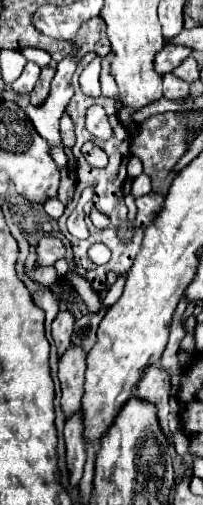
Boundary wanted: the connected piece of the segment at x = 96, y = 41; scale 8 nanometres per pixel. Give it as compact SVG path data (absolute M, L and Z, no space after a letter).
M91 19L87 21L81 29L79 29L79 35L77 35L77 51L81 51L81 57L87 53L87 51L95 51L97 55L105 57L111 47L109 47L109 39L105 35L105 23L99 23L101 19Z

